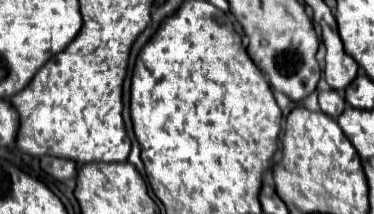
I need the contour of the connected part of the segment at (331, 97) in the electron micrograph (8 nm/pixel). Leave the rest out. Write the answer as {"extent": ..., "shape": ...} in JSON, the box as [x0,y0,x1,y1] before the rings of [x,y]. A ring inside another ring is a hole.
{"extent":[318,89,346,119],"shape":[[[334,89],[324,91],[324,93],[318,93],[318,99],[320,99],[320,109],[326,115],[330,115],[332,119],[338,119],[342,115],[342,111],[346,109],[344,97],[338,91],[334,91]]]}

